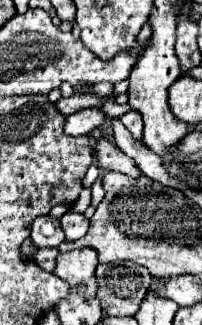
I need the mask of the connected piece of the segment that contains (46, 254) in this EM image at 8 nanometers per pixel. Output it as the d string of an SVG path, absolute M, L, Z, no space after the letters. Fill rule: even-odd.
M44 247L36 253L36 263L44 269L44 271L54 271L56 267L56 257L58 257L58 249L56 247Z

